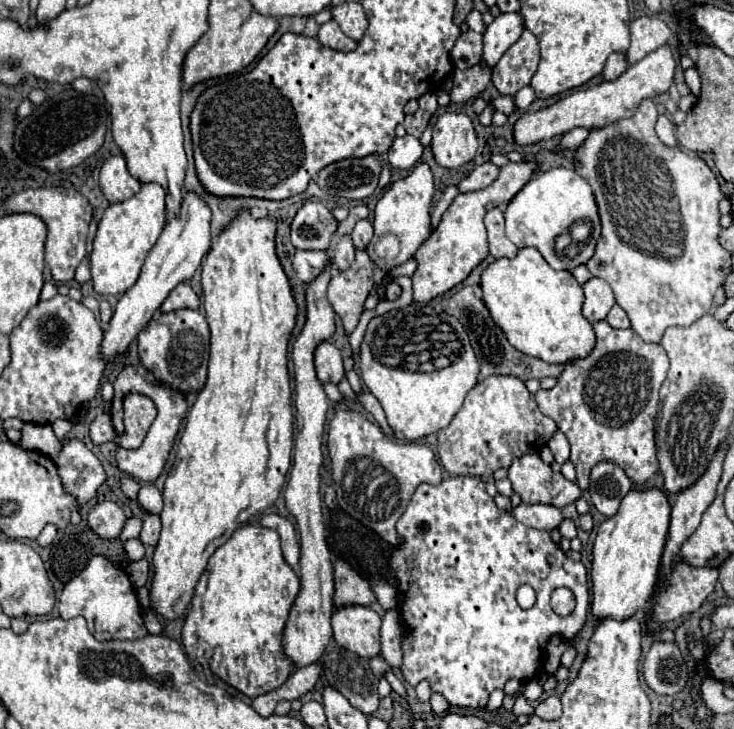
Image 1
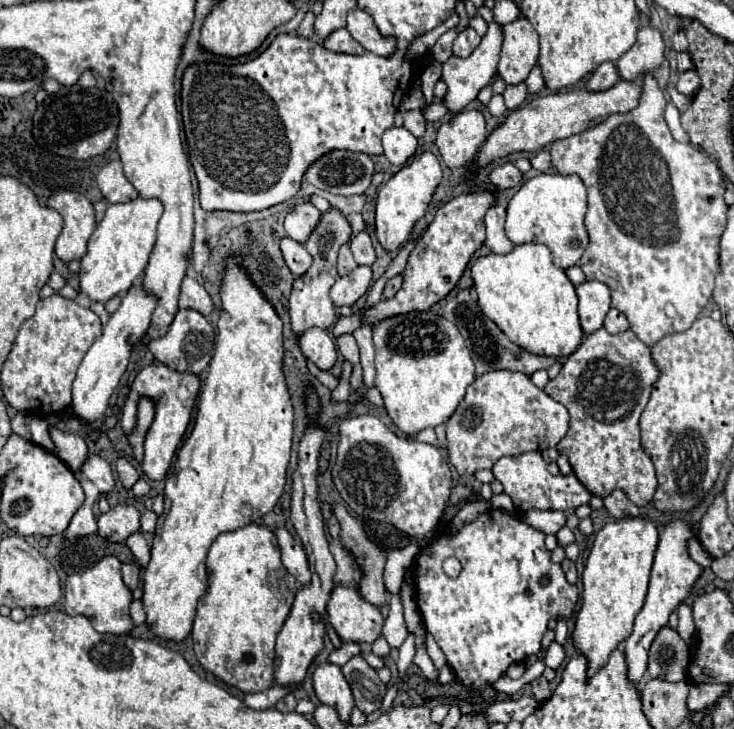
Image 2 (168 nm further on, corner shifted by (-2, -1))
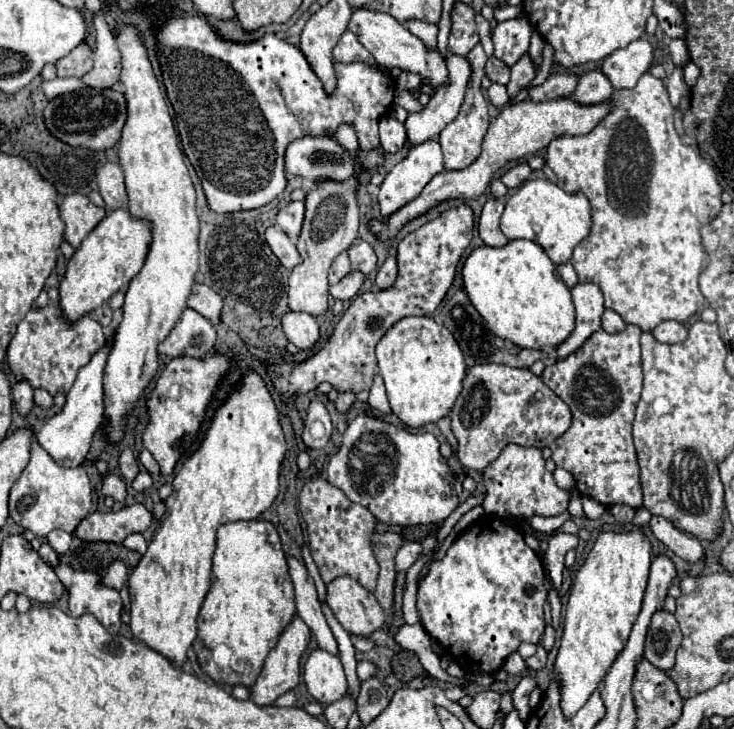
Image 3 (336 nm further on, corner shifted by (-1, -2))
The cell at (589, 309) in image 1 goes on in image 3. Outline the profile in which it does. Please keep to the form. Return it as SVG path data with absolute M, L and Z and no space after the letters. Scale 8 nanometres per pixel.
M577 284L571 288L571 298L575 304L575 328L571 336L557 346L559 358L569 356L577 348L583 346L583 342L601 328L601 316L603 316L603 294L601 288L595 284Z

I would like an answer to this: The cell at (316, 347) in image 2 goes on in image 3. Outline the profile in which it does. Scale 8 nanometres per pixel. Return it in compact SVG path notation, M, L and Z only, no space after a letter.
M289 310L281 320L281 324L287 340L301 350L311 348L319 340L319 324L311 314Z

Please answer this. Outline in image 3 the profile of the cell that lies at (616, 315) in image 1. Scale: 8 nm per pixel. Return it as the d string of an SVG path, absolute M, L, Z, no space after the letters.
M605 310L605 312L603 312L603 324L601 324L601 328L603 328L605 332L609 332L609 334L615 334L615 332L619 332L619 330L625 330L625 322L623 322L623 318L621 318L617 312Z

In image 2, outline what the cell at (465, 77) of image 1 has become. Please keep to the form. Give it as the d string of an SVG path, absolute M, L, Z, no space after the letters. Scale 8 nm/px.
M436 101L430 107L424 107L422 113L424 113L426 121L438 121L438 119L442 119L448 113L448 107L442 101Z

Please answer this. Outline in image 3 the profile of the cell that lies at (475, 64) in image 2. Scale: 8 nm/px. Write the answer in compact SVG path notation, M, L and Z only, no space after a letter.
M451 54L447 58L447 68L449 68L449 78L445 84L441 84L435 94L431 96L429 104L421 110L421 112L413 112L407 116L405 120L405 130L407 130L407 142L417 146L425 140L431 140L431 138L437 138L439 132L457 116L459 108L461 108L461 102L463 102L463 96L465 96L465 90L467 90L467 82L469 82L469 76L471 76L471 66L465 58L461 56L455 56Z

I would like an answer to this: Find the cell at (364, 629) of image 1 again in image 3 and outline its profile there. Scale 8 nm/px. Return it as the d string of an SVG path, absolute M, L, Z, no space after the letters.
M339 576L327 584L325 602L331 606L343 628L353 636L369 636L385 624L385 612L373 592L365 590L349 576Z

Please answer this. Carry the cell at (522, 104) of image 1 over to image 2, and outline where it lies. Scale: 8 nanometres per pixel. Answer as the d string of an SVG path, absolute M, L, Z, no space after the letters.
M536 65L536 67L532 69L532 73L528 75L528 79L526 79L526 87L528 87L528 93L530 93L530 95L538 93L538 91L544 87L544 81L542 81L542 73L540 73L538 65Z

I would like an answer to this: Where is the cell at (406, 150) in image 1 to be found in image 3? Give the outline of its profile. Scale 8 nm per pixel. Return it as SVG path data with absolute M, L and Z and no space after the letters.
M389 114L381 116L379 140L381 140L381 146L385 148L385 152L389 152L389 154L399 152L405 146L405 140L407 140L405 126L399 120L395 120L393 116L389 116Z

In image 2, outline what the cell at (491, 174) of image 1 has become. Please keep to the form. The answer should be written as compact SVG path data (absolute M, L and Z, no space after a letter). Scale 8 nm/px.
M502 163L490 171L488 179L496 189L508 189L508 187L516 187L520 183L522 173L512 163Z

